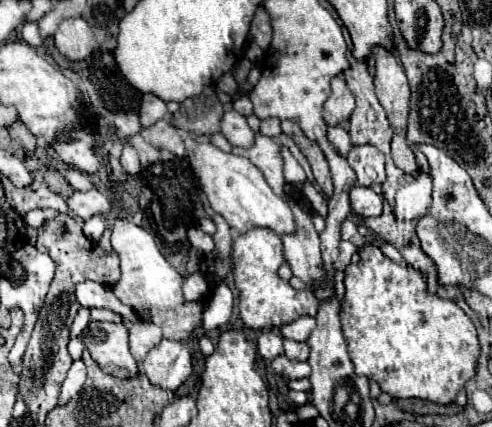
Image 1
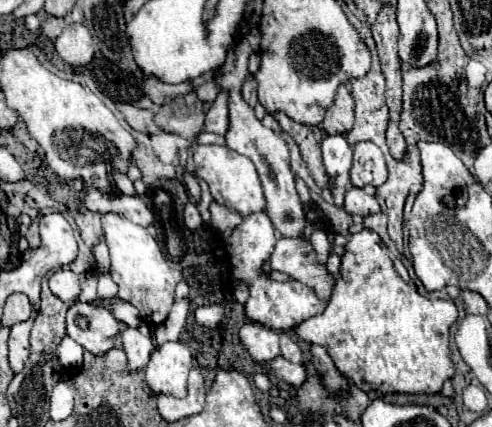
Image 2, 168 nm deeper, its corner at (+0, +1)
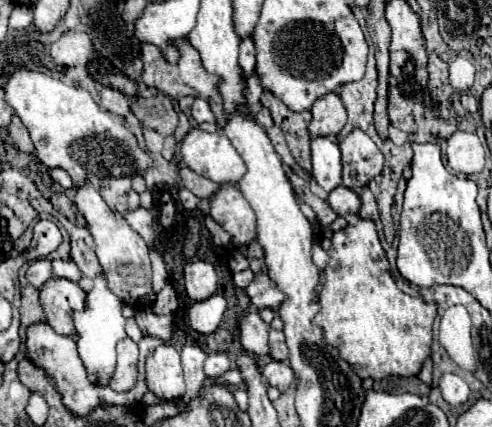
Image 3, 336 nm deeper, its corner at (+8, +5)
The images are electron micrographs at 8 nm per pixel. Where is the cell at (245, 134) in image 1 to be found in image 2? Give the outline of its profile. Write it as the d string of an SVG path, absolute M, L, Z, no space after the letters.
M220 93L210 111L206 113L206 121L204 121L204 131L212 131L218 135L224 135L228 129L228 95Z

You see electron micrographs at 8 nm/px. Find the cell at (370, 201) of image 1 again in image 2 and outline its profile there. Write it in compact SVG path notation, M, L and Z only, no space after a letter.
M350 187L346 191L346 197L344 197L344 209L350 215L366 217L366 215L372 215L372 213L378 213L380 205L378 205L378 201L376 201L374 195L368 195L364 189Z

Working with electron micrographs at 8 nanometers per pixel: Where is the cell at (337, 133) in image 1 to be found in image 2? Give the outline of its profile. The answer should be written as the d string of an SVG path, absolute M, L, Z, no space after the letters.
M326 135L322 141L322 159L326 173L330 177L330 189L334 193L336 205L342 207L344 193L352 187L350 167L352 167L352 147L344 135Z

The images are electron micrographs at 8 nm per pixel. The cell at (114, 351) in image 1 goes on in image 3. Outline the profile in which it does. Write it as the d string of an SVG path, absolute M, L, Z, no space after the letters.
M54 277L48 285L44 285L44 289L40 289L40 301L48 317L48 325L60 335L76 337L72 315L86 309L86 293L80 285Z

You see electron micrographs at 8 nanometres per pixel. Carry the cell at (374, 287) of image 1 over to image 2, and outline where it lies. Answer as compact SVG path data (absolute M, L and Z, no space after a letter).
M362 229L360 233L350 235L344 249L346 253L342 255L340 279L334 285L326 311L302 321L296 335L302 341L326 347L336 369L366 393L372 389L382 393L438 393L442 389L442 383L454 375L448 337L450 325L458 319L456 305L446 299L430 301L422 297L414 285L404 283L394 271L388 249L378 233Z

